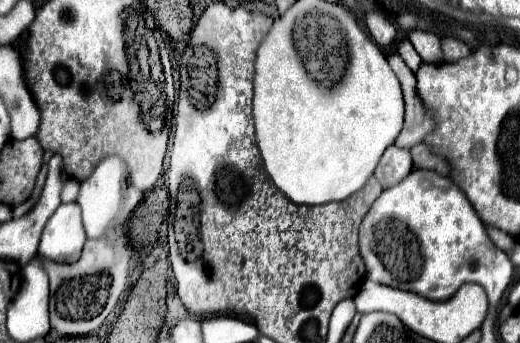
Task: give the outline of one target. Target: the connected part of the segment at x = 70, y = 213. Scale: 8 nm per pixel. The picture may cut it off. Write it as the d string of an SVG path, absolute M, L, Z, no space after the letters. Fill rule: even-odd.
M61 204L43 228L39 254L55 262L71 264L79 260L85 242L87 234L81 224L79 204Z

